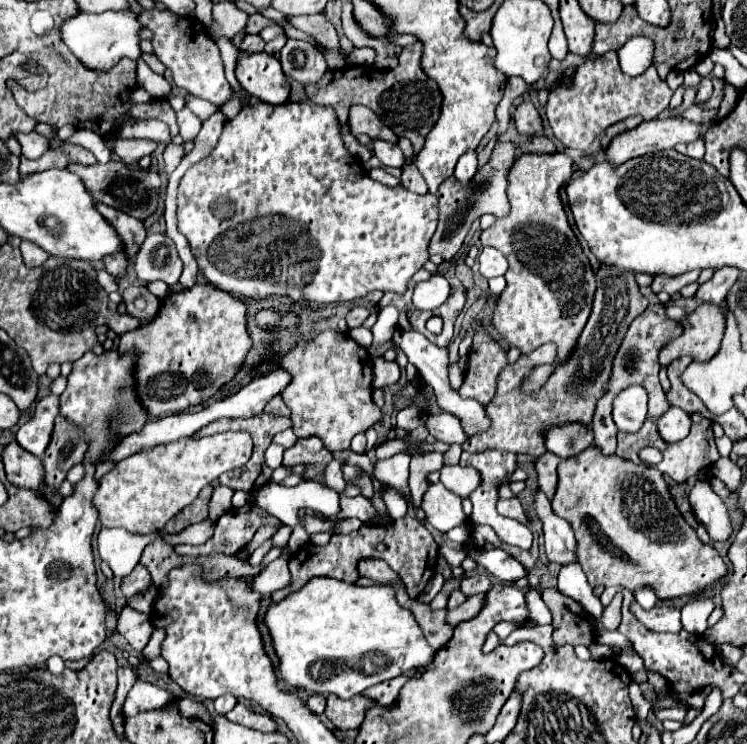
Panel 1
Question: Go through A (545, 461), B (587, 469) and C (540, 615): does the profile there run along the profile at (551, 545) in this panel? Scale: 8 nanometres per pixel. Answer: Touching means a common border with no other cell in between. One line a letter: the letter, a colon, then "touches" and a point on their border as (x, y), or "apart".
A: touches (545, 494)
B: touches (569, 525)
C: apart

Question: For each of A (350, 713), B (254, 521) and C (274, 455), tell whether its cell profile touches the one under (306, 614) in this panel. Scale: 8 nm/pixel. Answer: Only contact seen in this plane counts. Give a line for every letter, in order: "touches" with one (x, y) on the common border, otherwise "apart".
A: touches (341, 698)
B: apart
C: apart

